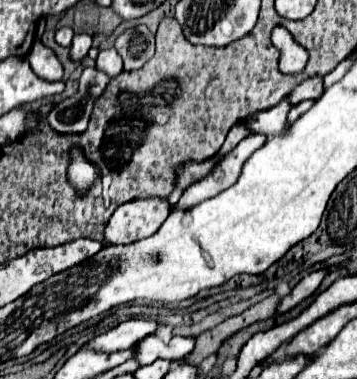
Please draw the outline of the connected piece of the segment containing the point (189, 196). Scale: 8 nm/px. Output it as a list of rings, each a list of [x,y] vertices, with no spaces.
[[[252,133],[246,139],[242,139],[228,155],[224,155],[220,159],[220,163],[200,181],[192,183],[180,197],[180,203],[176,205],[176,209],[180,207],[190,207],[196,205],[200,201],[206,201],[218,193],[222,193],[224,189],[228,189],[230,185],[234,185],[234,181],[238,179],[238,173],[242,171],[244,161],[262,145],[266,143],[266,137],[262,133]]]

